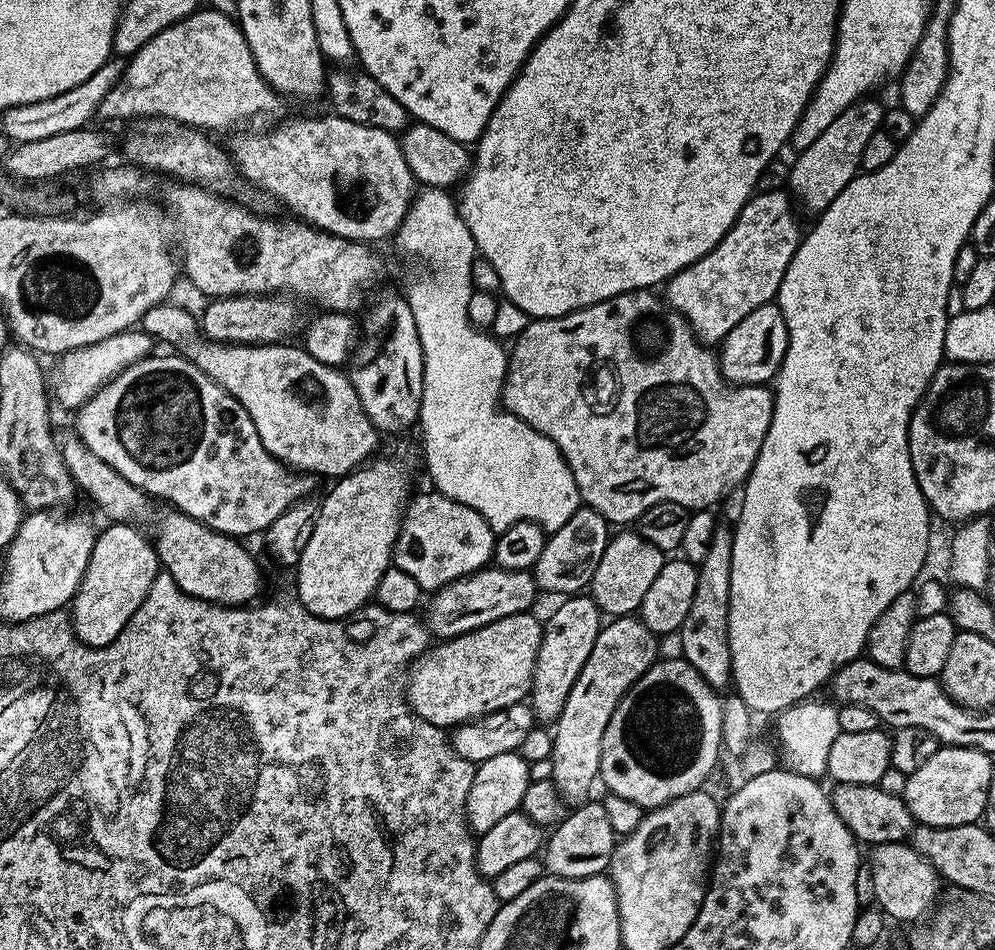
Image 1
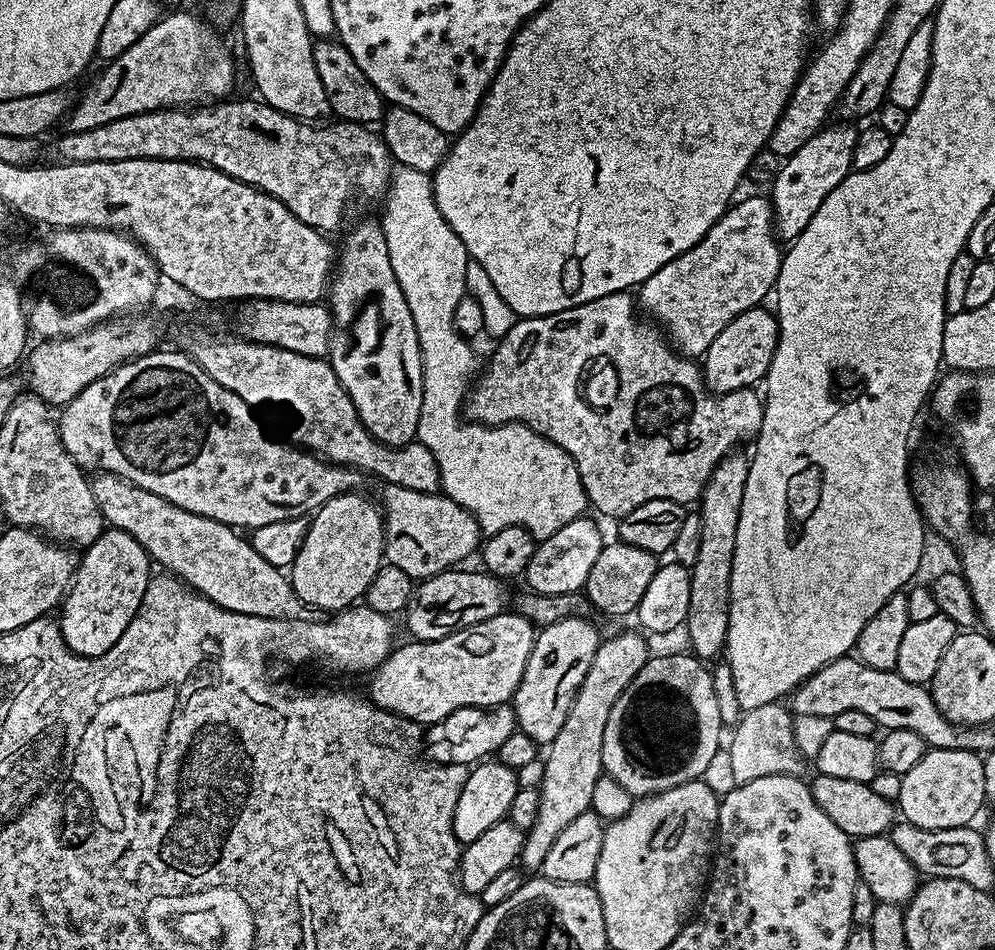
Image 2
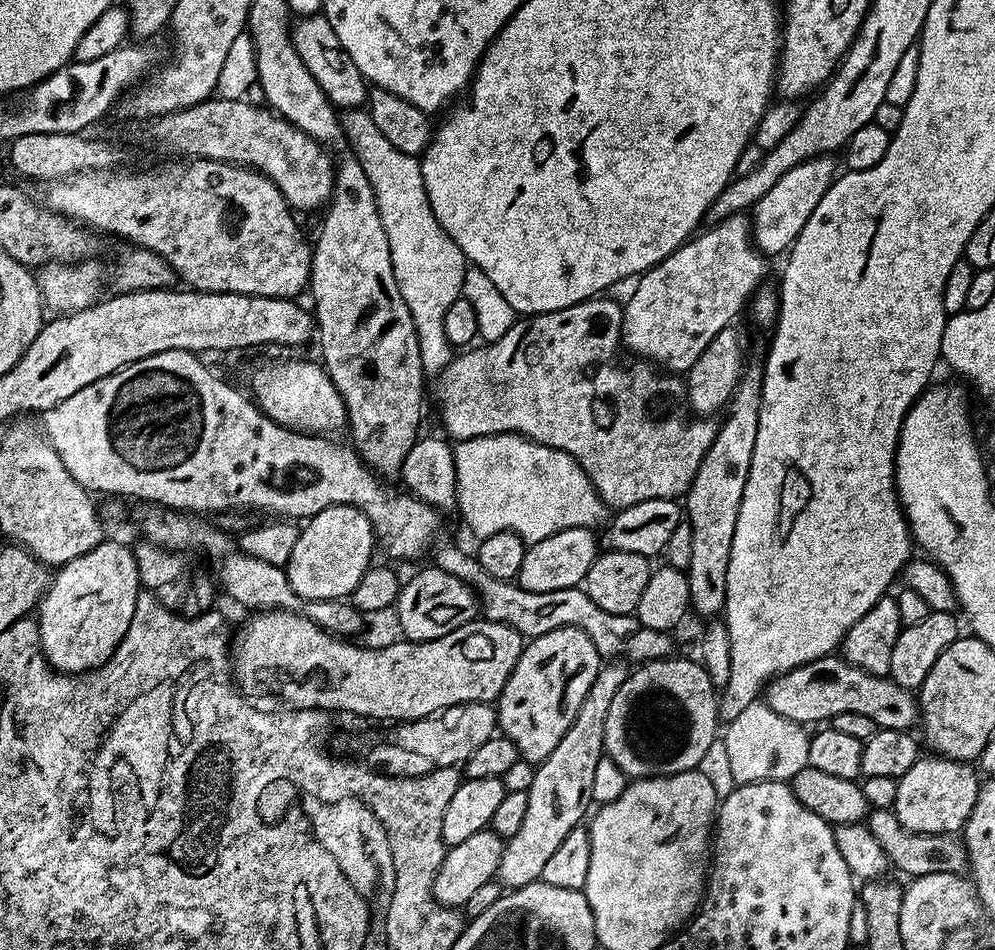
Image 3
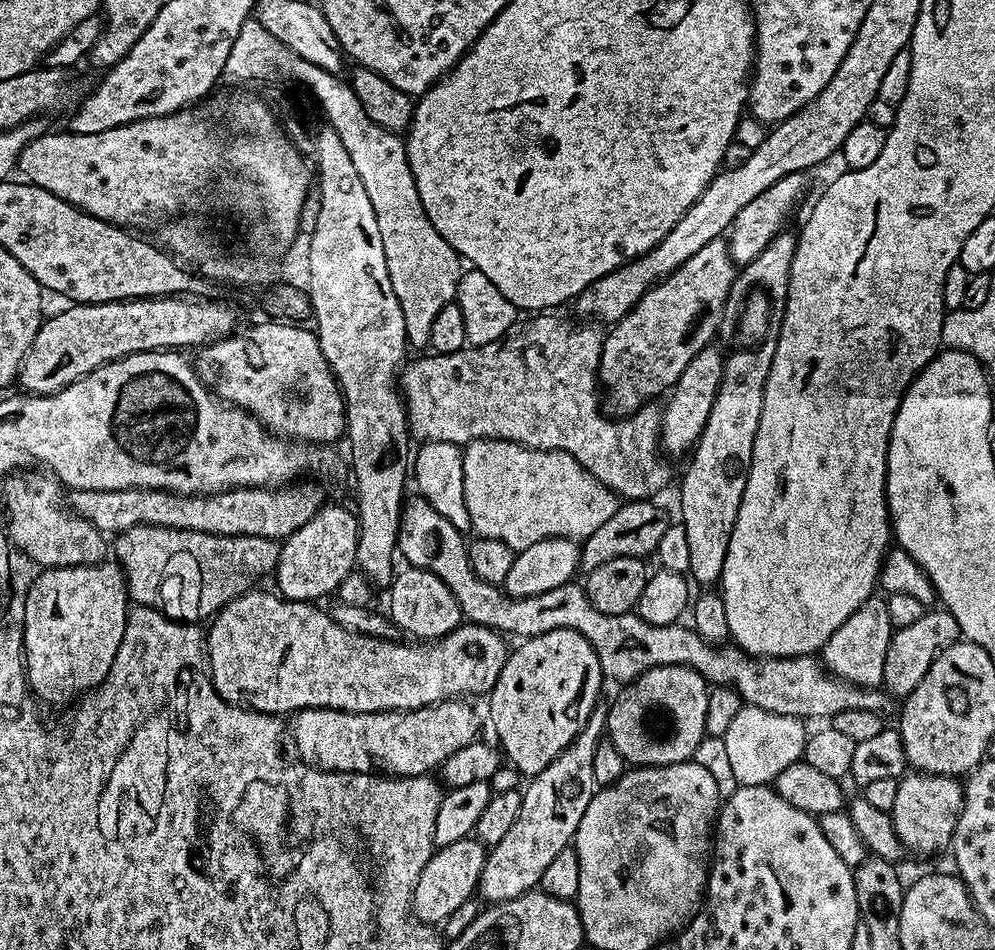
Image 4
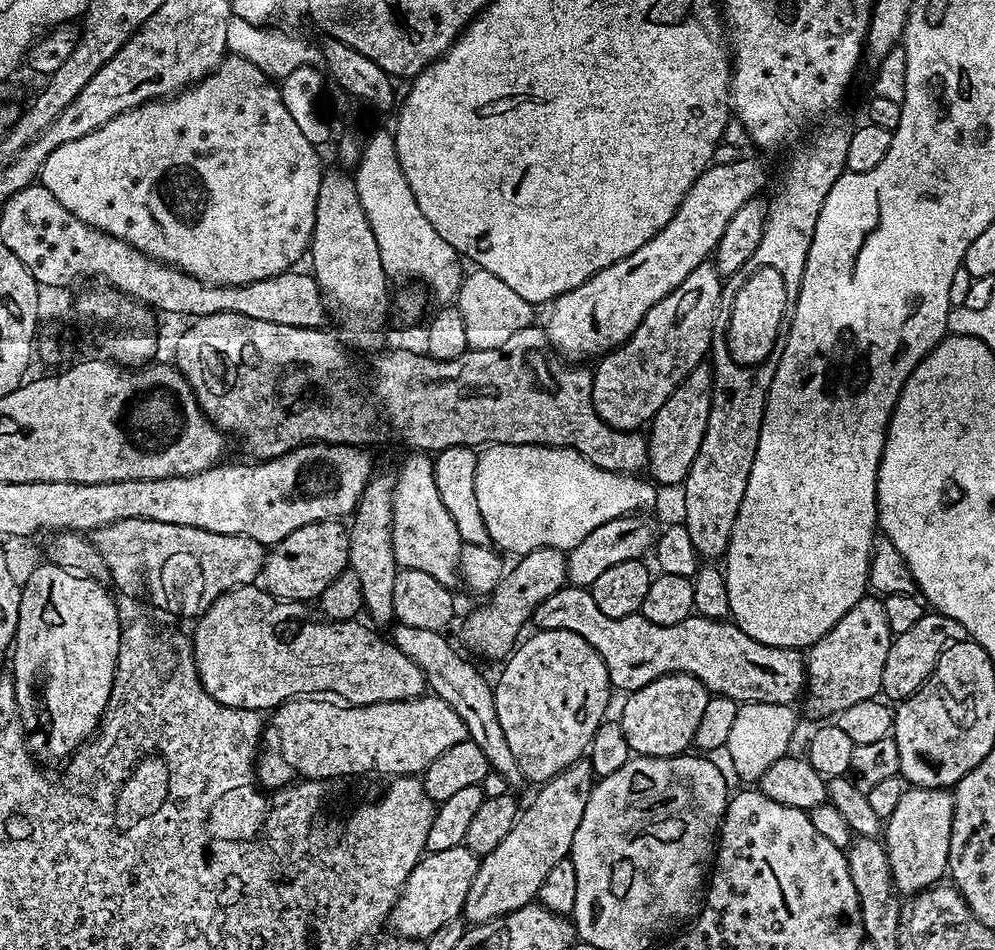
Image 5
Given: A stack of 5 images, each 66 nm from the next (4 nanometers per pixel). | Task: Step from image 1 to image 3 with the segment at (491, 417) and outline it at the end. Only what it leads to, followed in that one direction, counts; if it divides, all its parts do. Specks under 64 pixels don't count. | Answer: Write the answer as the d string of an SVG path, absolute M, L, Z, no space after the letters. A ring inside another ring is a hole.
M348 110L343 113L344 137L347 138L353 154L362 162L362 170L366 170L366 178L370 178L374 198L378 206L378 214L382 218L382 226L386 230L386 242L390 242L390 262L394 266L394 278L398 282L398 290L402 294L402 302L406 302L406 310L410 310L410 318L414 318L414 330L418 338L420 365L425 373L439 374L448 365L454 355L453 345L445 337L444 319L450 302L461 299L464 291L464 270L466 261L462 250L442 230L438 218L434 218L434 210L430 206L430 198L426 198L426 186L422 182L422 170L417 157L402 154L398 146L393 146L374 126L374 118L370 118L367 110ZM503 432L501 436L479 436L473 440L461 440L454 448L456 463L456 508L464 524L483 538L499 532L513 532L524 539L525 545L542 542L558 530L592 528L606 512L606 505L594 490L590 478L582 466L570 454L545 444L535 444L524 436Z

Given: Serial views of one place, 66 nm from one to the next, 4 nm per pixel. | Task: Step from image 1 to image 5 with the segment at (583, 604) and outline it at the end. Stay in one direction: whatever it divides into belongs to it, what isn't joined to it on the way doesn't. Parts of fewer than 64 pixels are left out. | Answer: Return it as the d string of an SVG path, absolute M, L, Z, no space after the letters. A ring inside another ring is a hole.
M536 630L533 633L533 636L528 641L525 639L523 642L517 643L507 659L503 661L502 667L504 669L500 672L500 681L495 681L494 695L496 709L498 710L498 722L502 726L502 734L506 734L506 746L510 746L510 754L514 754L514 758L517 760L518 766L524 775L524 780L528 782L530 780L543 782L552 776L557 776L562 769L570 767L575 760L581 759L587 753L589 740L598 730L598 726L605 723L606 716L604 716L604 711L608 708L610 685L608 683L608 671L602 662L602 658L585 640L578 638L578 634L567 632L566 630L550 630L549 632Z

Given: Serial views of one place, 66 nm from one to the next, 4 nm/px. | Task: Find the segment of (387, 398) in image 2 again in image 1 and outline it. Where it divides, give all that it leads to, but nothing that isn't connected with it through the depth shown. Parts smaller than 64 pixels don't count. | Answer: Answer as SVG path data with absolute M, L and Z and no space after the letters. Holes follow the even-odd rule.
M403 295L384 296L369 310L368 321L362 324L362 339L355 349L351 368L350 379L358 394L358 402L362 410L366 410L372 425L381 433L404 432L411 424L413 427L419 421L424 373L422 346L418 342L418 326L414 326L414 314Z

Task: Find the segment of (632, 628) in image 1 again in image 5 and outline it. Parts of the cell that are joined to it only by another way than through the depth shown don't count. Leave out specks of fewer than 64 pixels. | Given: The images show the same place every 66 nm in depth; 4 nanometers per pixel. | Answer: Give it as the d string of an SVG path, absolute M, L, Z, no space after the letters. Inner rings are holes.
M587 758L575 760L568 768L561 770L557 776L543 781L539 785L540 793L528 804L528 809L521 811L512 821L512 828L490 850L490 854L479 857L480 865L474 874L474 882L470 882L470 890L466 894L462 916L469 925L484 924L499 916L505 916L507 912L518 910L522 906L533 903L540 895L542 878L554 870L559 860L565 859L571 853L574 842L574 830L578 830L578 822L582 820L582 810L586 808L586 802L592 793L594 773Z

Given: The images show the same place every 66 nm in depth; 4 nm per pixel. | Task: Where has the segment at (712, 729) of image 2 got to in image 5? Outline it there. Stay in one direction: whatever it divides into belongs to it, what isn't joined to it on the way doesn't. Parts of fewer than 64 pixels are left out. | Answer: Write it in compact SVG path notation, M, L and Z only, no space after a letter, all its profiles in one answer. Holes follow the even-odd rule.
M670 674L642 686L637 692L627 693L624 709L620 712L618 723L628 743L629 753L638 756L679 756L689 751L695 739L698 722L702 722L702 714L706 711L706 702L710 693L698 678L690 674Z

